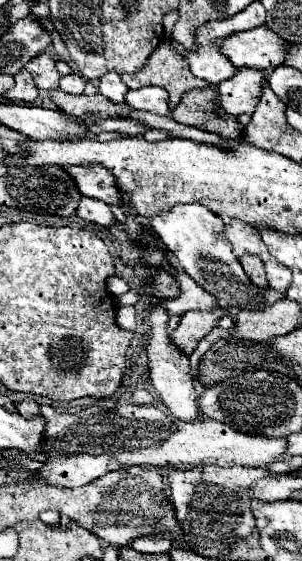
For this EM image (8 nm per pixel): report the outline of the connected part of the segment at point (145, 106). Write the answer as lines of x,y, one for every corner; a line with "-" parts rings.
142,87
126,93
126,103
138,111
150,111
156,115
170,115
168,91
162,87

